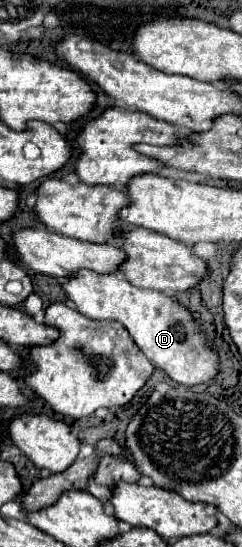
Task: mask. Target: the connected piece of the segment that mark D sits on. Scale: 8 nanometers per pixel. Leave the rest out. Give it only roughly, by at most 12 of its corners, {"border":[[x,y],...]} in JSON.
{"border":[[117,274],[61,288],[91,320],[121,322],[175,382],[217,374],[217,354],[171,296]]}

